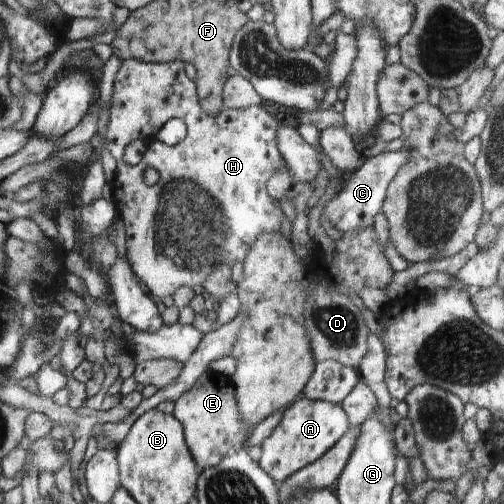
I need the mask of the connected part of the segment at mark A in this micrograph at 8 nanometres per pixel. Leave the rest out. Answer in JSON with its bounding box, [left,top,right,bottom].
[258,396,350,485]

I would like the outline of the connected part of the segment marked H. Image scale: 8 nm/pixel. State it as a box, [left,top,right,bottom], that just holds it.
[104,59,283,298]

